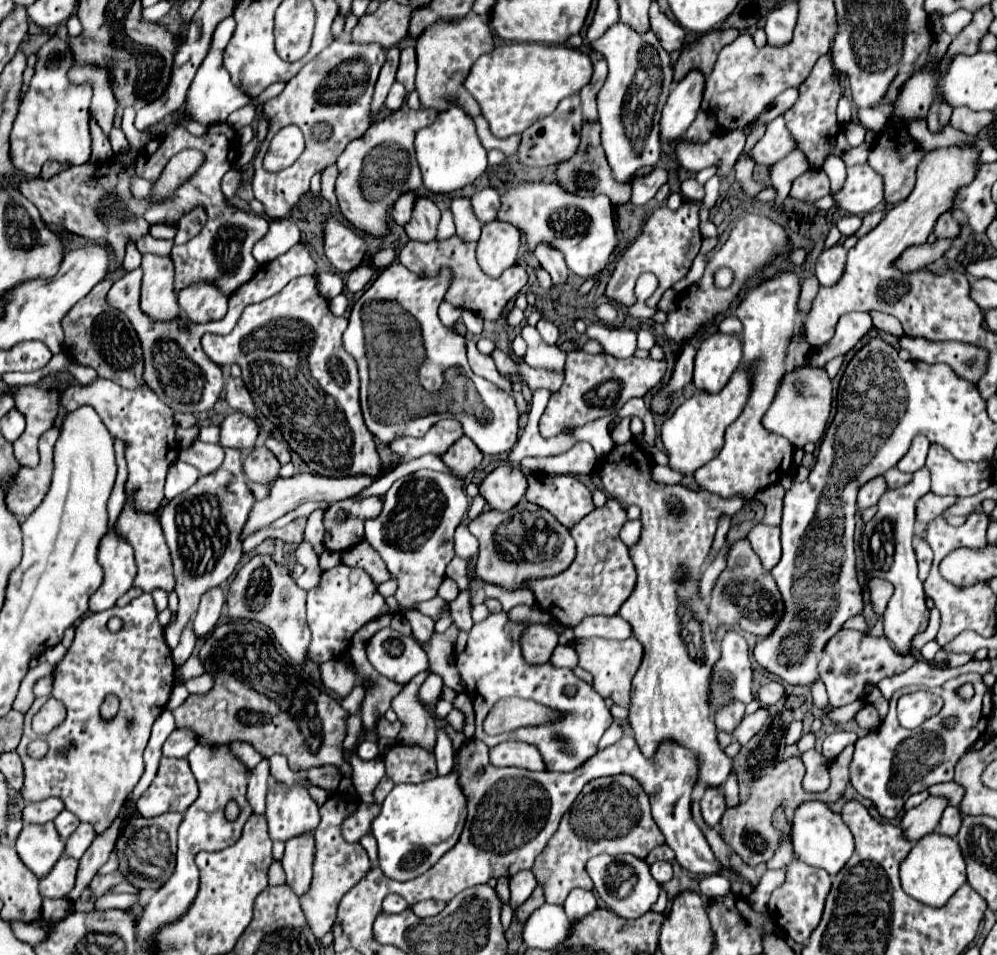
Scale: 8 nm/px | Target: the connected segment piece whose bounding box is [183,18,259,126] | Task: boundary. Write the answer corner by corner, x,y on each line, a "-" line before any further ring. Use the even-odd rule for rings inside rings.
225,18
223,22
219,22
219,26
213,32
209,54
203,60
203,64
201,64
201,68
199,68
193,84
191,84
191,88
187,92
187,102
183,106
185,114
189,116
189,120
195,120
195,122
201,122
201,124
209,126
209,124
215,124
215,122
225,122
231,112
235,112
235,110
239,110
239,108
243,108
247,104
259,106
259,100
249,96
249,94
245,94
241,88
233,86
229,72
225,72
223,52
225,52
227,44
229,44
229,40
233,36
233,30
235,30
235,18

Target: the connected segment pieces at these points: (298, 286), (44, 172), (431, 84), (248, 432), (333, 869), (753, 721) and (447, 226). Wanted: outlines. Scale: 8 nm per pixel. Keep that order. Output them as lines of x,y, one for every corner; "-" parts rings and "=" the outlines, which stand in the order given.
301,276
275,296
245,308
237,326
227,336
205,334
201,344
213,362
221,366
237,364
241,368
245,386
255,390
251,396
255,406
269,422
273,422
279,430
285,430
281,432
285,442
301,456
313,474
329,478
371,476
375,480
383,472
383,462
377,454
373,434
367,430
361,416
357,364
353,356
345,352
341,340
345,328
347,318
337,318
331,314
329,302
317,292
315,276
=
49,162
49,164
45,164
45,166
41,168
39,178
49,180
49,178
53,178
53,176
61,174
61,172
63,172
63,170
67,170
67,168
71,168
71,166
69,166
69,164
61,164
61,162
=
469,12
465,20
459,20
457,24
433,24
433,28
427,28
415,44
417,52
417,76
415,76
415,90
419,92
423,108
437,108
439,112
449,110
447,96
457,96
461,108
469,116
477,116
479,108
473,96
461,88
461,80
467,76
473,62
481,56
493,50
493,36
489,30
489,16
479,16
475,12
=
231,412
221,424
221,434
219,434
219,444
223,448
239,448
239,450
249,450
255,446
257,436
259,436
259,424
241,414
241,412
=
339,790
331,792
327,802
321,806
321,824
315,832
313,882
311,882
309,892
299,898
301,908
305,912
305,918
309,920
309,926
311,926
311,930
317,938
323,938
333,928
333,922
335,922
335,916
337,916
337,906
339,906
343,894
349,892
371,868
365,848
359,842
349,844
341,834
343,820
349,818
359,806
359,800
347,800
343,796
345,794
341,794
=
759,708
755,714
743,718
743,722
735,728
733,736
737,738
739,744
747,744
763,726
767,726
767,722
769,722
769,710
=
443,212
441,222
439,222
439,232
437,232
437,240
447,240
455,234
455,224
453,224
453,216
451,212

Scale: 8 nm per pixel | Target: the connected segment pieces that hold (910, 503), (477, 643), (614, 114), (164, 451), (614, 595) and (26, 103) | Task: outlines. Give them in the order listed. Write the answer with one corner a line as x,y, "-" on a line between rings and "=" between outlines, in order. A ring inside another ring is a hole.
921,468
913,474
913,480
901,488
887,490
879,504
877,514
865,524
861,536
863,550
863,568
879,568
883,570
883,578
895,586
895,592
889,600
885,620
885,636
895,644
895,648
907,656
911,654
911,638
927,628
929,610
923,598
923,584
917,578
917,558
913,550
913,524
915,524
915,504
921,496
931,490
930,472
=
507,612
491,614
487,620
475,624
467,634
465,648
457,652
457,670
459,676
469,690
475,714
477,714
477,732
475,738
487,742
487,746
499,744
503,740
523,740
533,744
545,762
545,768
551,772
571,772
583,766
591,756
597,754
597,746
613,716
609,714
603,698
583,680
579,680
571,668
557,668
551,662
545,664
529,664
521,652
521,634
527,630
525,622
509,620
-
521,696
535,700
555,712
559,712
559,720
517,728
513,732
505,732
499,736
487,736
483,732
483,720
501,698
=
621,22
609,28
593,48
601,52
609,64
609,76
597,94
601,142
613,178
617,182
629,182
639,168
653,166
659,160
659,118
673,88
673,68
669,64
669,54
657,44
651,30
637,34
=
97,378
87,386
69,386
63,392
61,404
65,412
73,412
79,406
93,406
95,412
105,420
109,432
119,438
125,444
125,458
129,466
129,476
125,482
125,494
127,500
133,500
133,506
137,512
155,512
163,504
163,484
169,466
177,460
177,438
175,438
175,420
173,410
169,410
167,404
161,404
157,396
145,386
139,384
133,390
121,388
119,384
=
609,498
605,506
595,508
595,512
591,512
577,526
573,526
571,536
577,542
575,562
557,576
529,578
523,584
523,588
535,594
537,606
549,612
559,624
571,628
591,614
617,614
635,584
635,568
629,558
629,548
619,538
619,530
625,522
625,508
617,500
=
51,36
37,52
35,74
29,84
27,94
19,104
19,112
11,130
11,158
45,158
45,148
41,142
51,142
51,154
67,154
67,162
73,166
85,164
91,156
91,136
89,136
89,102
93,96
91,84
73,84
67,78
69,68
75,64
69,42
59,36

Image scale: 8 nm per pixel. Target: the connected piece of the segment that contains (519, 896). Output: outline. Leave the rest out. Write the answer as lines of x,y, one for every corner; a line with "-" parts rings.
521,870
517,872
517,876
509,878
509,886
511,886
511,908
519,908
521,902
525,902
525,898
531,896
531,892
537,888
535,876
531,870

